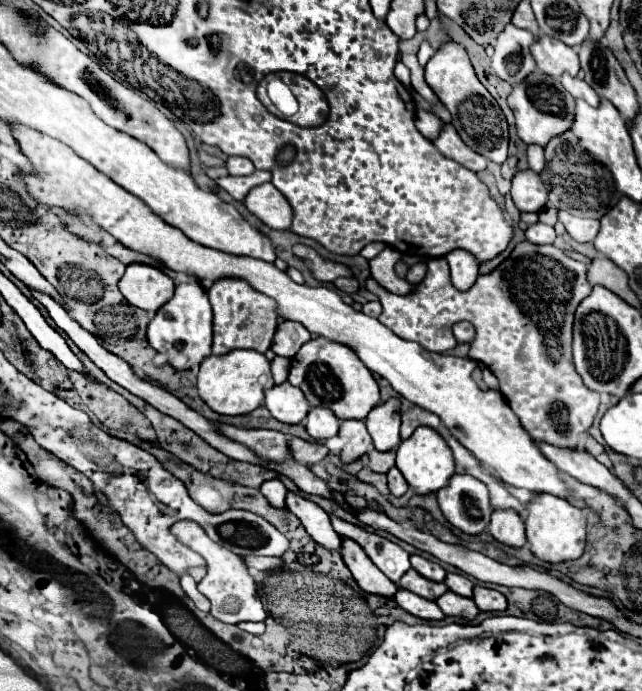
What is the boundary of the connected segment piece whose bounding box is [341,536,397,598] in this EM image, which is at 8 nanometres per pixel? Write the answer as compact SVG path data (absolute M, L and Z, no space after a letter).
M341 536L341 540L343 540L343 550L341 550L343 562L351 570L359 588L369 592L369 594L393 598L397 592L395 582L387 580L387 576L371 562L371 558L367 558L367 554L363 554L361 546L355 540L343 538L343 536Z

